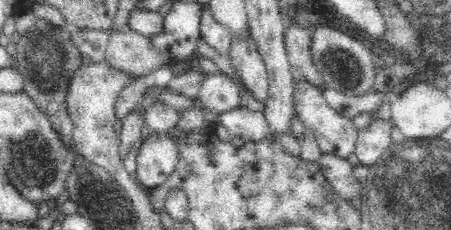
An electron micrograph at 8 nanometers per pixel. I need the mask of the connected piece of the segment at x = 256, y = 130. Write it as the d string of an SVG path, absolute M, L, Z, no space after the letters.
M238 105L220 114L220 120L232 136L241 137L245 142L254 142L266 137L267 122L261 112L253 112Z

